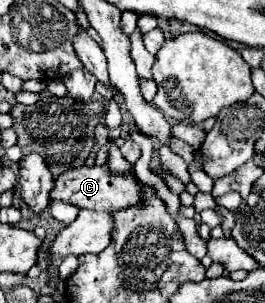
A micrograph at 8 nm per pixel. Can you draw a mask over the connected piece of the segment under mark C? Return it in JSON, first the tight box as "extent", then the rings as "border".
{"extent":[51,166,139,212],"border":[[[79,166],[71,168],[59,178],[55,178],[53,190],[51,190],[51,200],[61,200],[67,204],[73,204],[77,208],[89,208],[89,210],[105,210],[113,212],[117,208],[129,208],[139,204],[139,186],[133,176],[125,174],[113,174],[105,166]]]}

